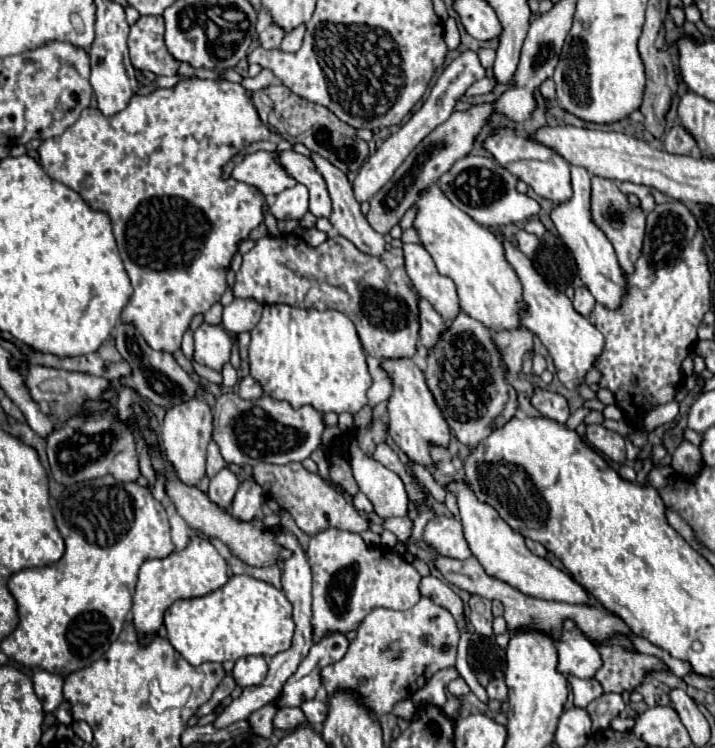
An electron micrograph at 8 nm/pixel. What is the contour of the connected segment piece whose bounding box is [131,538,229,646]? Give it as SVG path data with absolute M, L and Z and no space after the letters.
M193 538L181 552L173 552L161 560L145 560L139 570L137 588L133 594L133 626L139 632L139 644L147 646L163 626L163 614L175 600L207 596L227 582L227 562L211 540Z

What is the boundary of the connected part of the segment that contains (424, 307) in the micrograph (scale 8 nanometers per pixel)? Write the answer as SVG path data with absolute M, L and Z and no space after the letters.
M419 296L419 342L427 348L431 348L441 332L445 330L445 322L443 318L435 312L435 308L431 308L431 304Z

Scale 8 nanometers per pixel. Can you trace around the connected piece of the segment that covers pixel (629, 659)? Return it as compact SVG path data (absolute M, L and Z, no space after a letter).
M597 644L597 650L603 658L603 666L597 676L605 674L605 690L611 692L633 692L649 672L669 672L667 664L657 656L625 650L617 644Z

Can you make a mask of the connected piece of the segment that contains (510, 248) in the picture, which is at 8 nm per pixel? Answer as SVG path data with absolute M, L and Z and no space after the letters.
M499 232L499 240L503 242L503 248L505 248L505 260L517 272L519 282L523 286L523 308L519 308L521 326L531 330L543 342L543 346L547 348L547 352L551 354L551 358L557 366L559 380L567 388L579 386L583 382L585 372L593 368L595 358L603 350L603 334L585 316L575 312L571 300L563 292L551 288L545 282L545 278L535 270L531 258L525 256L515 242L505 240L501 236L501 232Z

